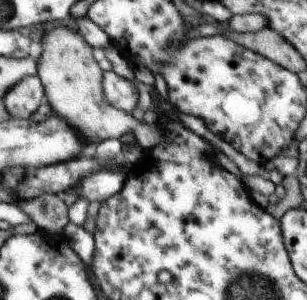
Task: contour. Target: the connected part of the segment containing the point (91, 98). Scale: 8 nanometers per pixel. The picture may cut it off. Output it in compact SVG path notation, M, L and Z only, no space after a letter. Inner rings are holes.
M63 23L61 27L43 32L41 48L37 54L37 74L44 80L46 95L49 95L47 102L52 107L52 112L66 120L70 127L80 131L89 143L107 141L115 144L124 133L132 131L136 142L147 152L166 139L158 131L158 122L147 120L140 123L131 112L115 108L104 99L102 77L105 77L105 73L102 73L100 65L94 61L92 47L82 39L79 30L74 31Z

